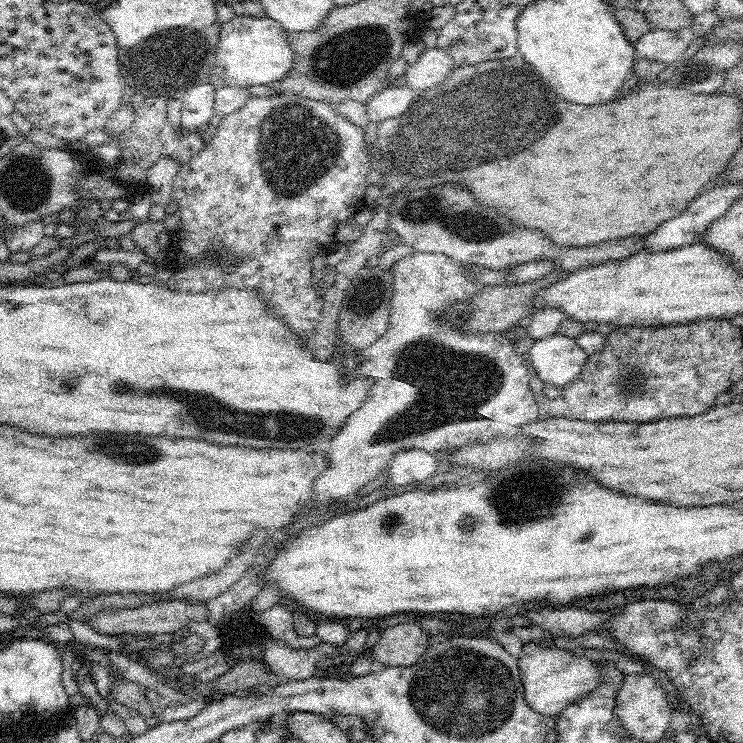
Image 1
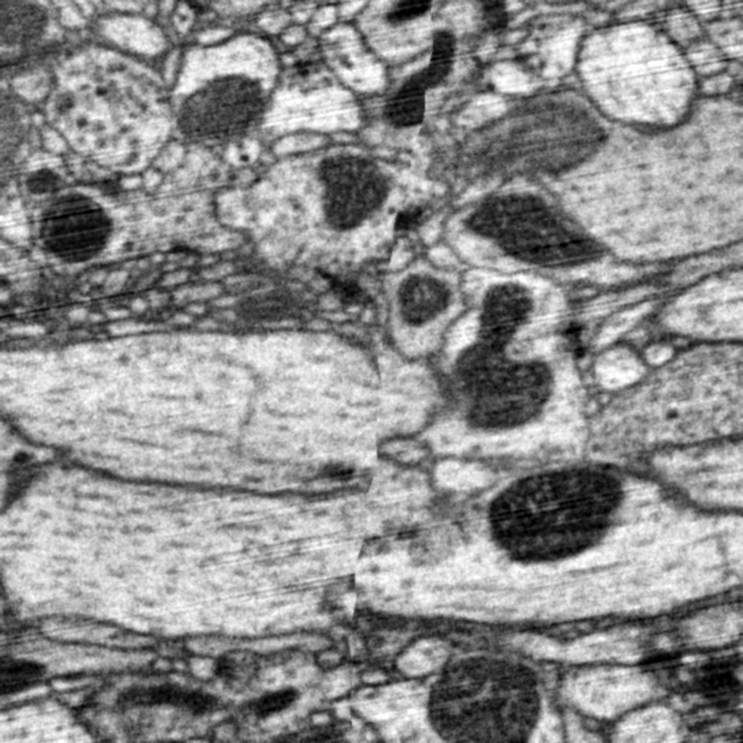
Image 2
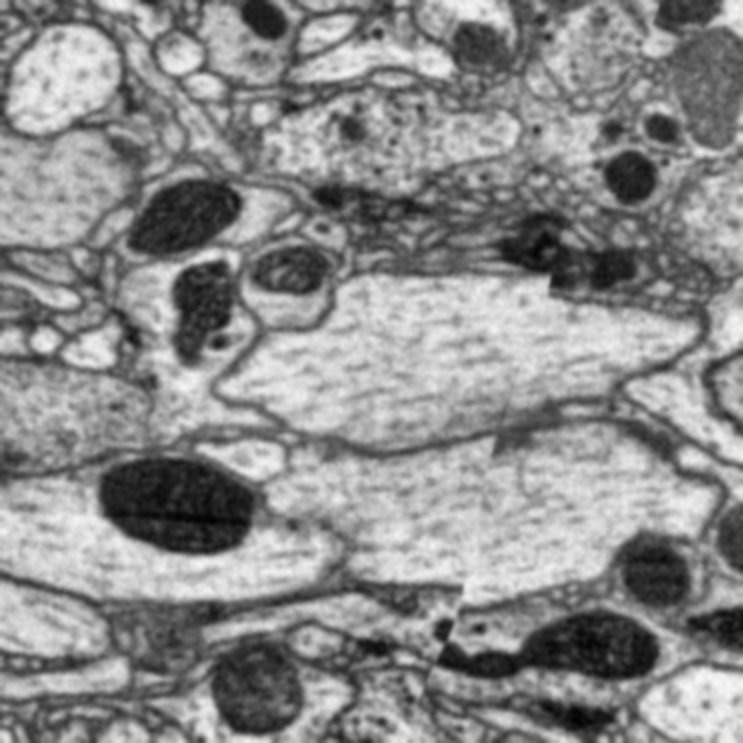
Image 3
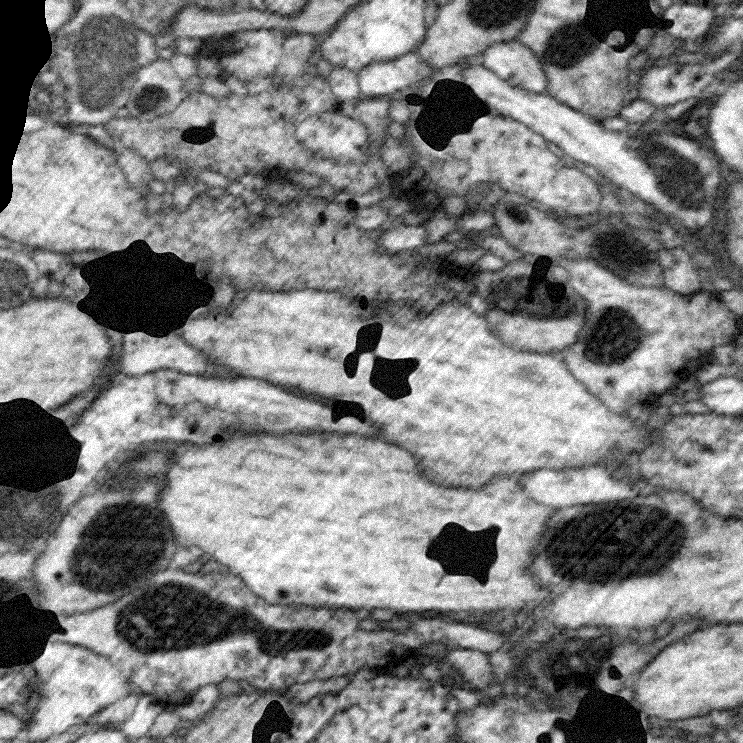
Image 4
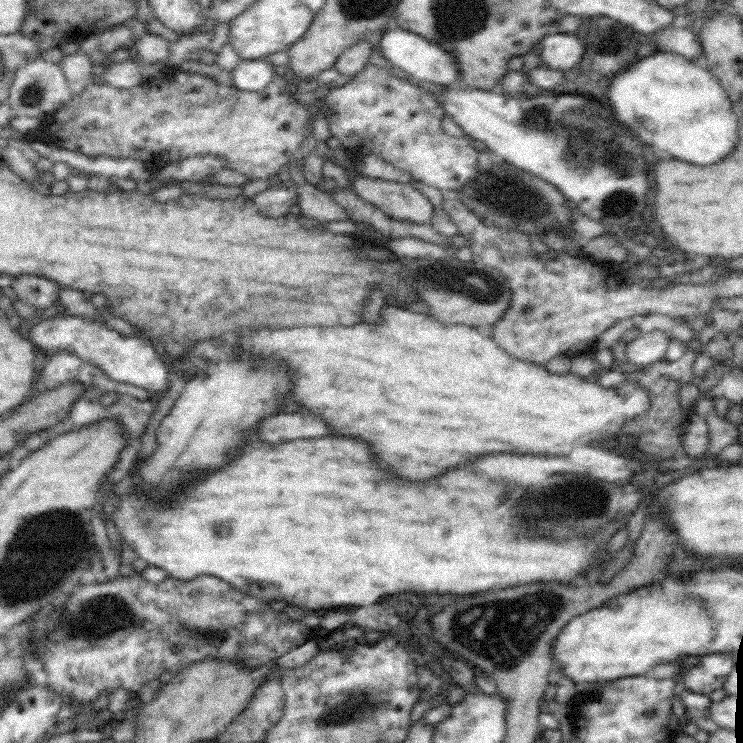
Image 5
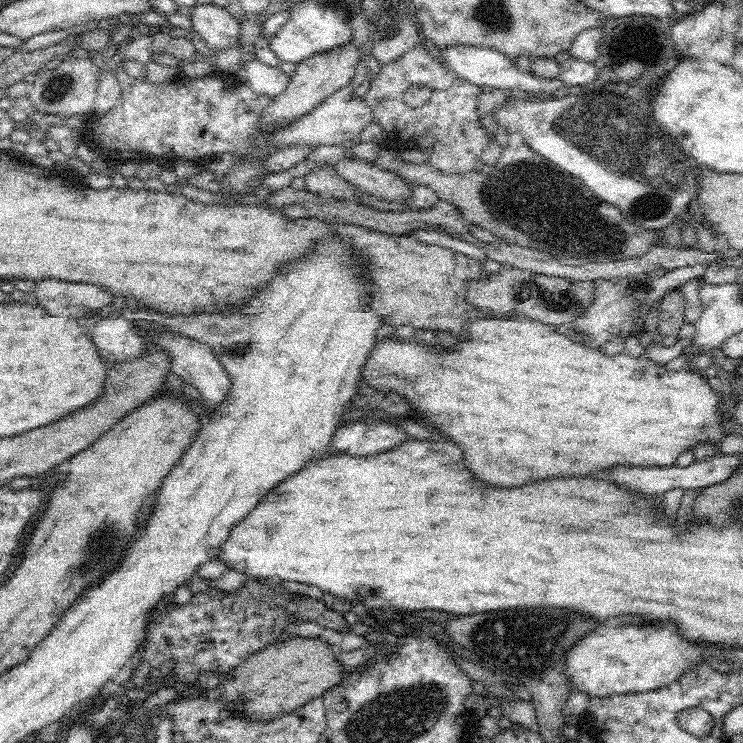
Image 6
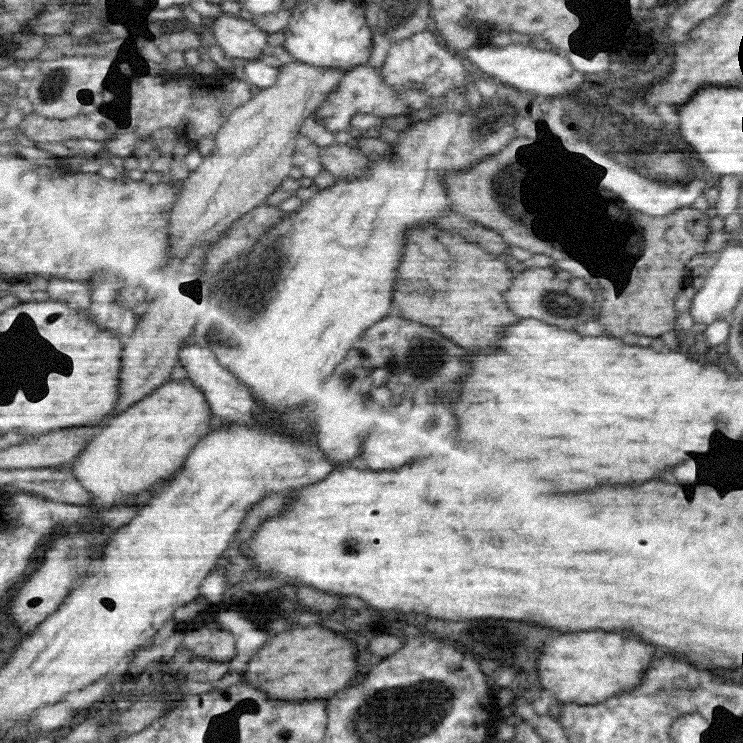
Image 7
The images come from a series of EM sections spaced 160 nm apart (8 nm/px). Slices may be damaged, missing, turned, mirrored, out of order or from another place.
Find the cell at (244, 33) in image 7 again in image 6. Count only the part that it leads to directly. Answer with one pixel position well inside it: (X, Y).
(214, 24)

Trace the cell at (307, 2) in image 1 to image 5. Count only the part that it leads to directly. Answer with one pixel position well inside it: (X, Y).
(423, 59)

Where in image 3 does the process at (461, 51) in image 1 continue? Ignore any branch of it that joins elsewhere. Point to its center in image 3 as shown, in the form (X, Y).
(152, 22)

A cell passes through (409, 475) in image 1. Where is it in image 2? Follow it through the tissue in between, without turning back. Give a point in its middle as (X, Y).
(464, 477)

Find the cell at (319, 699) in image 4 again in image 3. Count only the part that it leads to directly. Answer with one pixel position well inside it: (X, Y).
(469, 732)

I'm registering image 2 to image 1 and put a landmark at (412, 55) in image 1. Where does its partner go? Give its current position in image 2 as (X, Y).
(464, 72)

